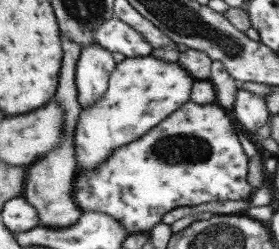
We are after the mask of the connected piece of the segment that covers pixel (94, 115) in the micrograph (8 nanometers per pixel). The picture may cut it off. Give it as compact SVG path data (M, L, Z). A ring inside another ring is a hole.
M152 56L125 58L118 63L109 76L108 90L102 99L81 108L84 111L74 129L78 171L101 166L117 147L142 138L179 107L191 102L195 81L177 62L168 63Z

